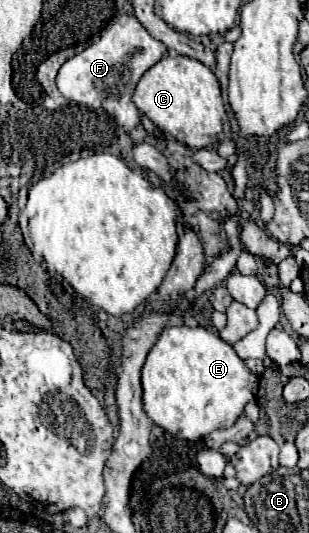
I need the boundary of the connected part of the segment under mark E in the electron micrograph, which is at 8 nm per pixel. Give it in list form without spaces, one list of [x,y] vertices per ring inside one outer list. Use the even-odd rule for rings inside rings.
[[[182,324],[164,328],[142,366],[142,402],[146,416],[180,440],[200,440],[214,430],[230,428],[240,418],[244,406],[256,396],[256,390],[258,376],[246,368],[230,344],[202,326],[190,328]]]

